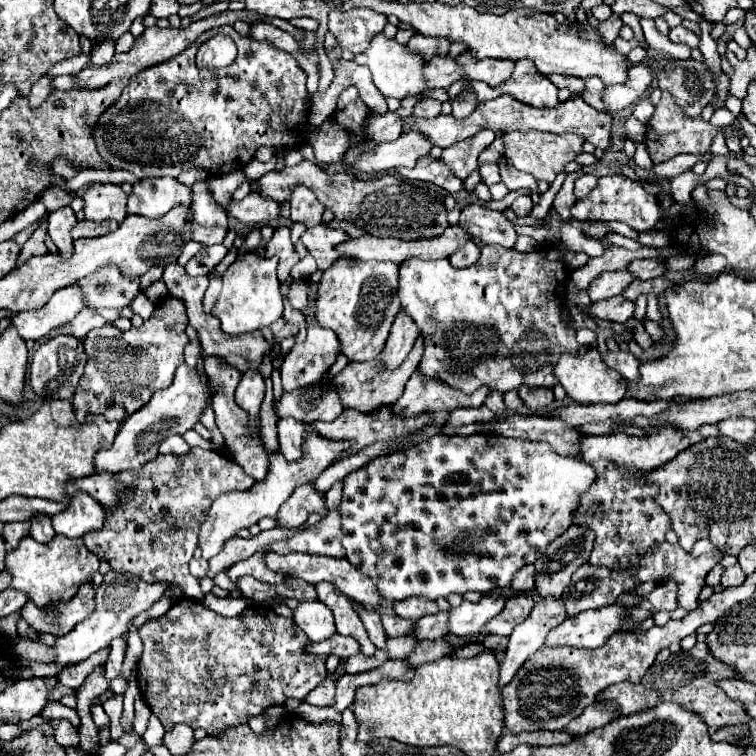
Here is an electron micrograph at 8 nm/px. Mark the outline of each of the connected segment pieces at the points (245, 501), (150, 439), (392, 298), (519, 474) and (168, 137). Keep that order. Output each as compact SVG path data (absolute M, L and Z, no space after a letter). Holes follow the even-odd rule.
M308 436L304 444L304 460L300 464L288 464L284 456L278 454L276 458L272 458L272 472L268 472L268 480L256 482L248 492L226 492L224 496L216 498L200 520L198 548L202 550L202 558L210 560L212 556L216 556L224 548L224 544L238 534L238 530L258 524L258 520L264 516L276 516L280 506L292 496L294 488L298 488L300 484L304 484L304 480L310 480L312 476L318 478L318 474L328 468L328 460L332 460L332 456L340 452L340 448L344 448L344 444L328 444L328 440Z
M180 364L176 370L174 382L166 388L156 392L152 400L140 408L140 412L134 412L118 430L116 440L112 448L100 450L94 458L94 472L122 472L122 470L140 470L144 464L148 464L158 454L158 444L162 444L172 434L184 434L190 430L196 422L204 406L208 406L208 398L212 394L212 386L204 386L200 382L198 370L188 370L186 364Z
M340 258L328 268L320 280L318 300L318 324L334 330L342 342L342 354L352 362L374 360L380 352L380 344L388 338L394 316L400 312L400 300L396 300L398 266L392 262L356 262Z
M436 434L408 448L408 452L400 452L400 456L380 456L372 460L368 468L350 472L344 478L340 516L342 516L342 532L344 532L342 544L346 550L346 560L374 582L382 598L392 602L406 600L410 596L426 596L430 600L438 600L442 596L446 598L452 592L464 594L468 590L476 590L486 594L494 588L506 588L516 570L520 570L526 564L532 564L536 558L544 554L546 546L554 538L564 534L564 530L572 524L572 510L576 500L580 498L580 492L586 492L594 480L596 480L596 472L592 466L570 456L560 456L552 452L548 444L532 444L530 440L508 440L502 436L480 436L480 434L472 434L472 436Z
M220 26L220 28L212 28L204 34L198 36L198 40L186 48L184 52L180 52L178 56L174 56L172 60L166 60L162 64L156 64L152 68L146 68L144 72L140 72L138 76L134 76L128 86L122 90L120 98L108 106L100 116L98 120L92 124L92 136L96 140L96 146L98 146L98 152L100 156L104 158L104 162L110 166L110 168L118 168L118 170L128 170L128 172L134 172L138 178L156 178L156 176L170 176L170 178L178 178L178 174L182 170L188 170L190 166L204 166L212 176L218 176L218 174L228 174L228 172L234 172L234 170L242 170L250 158L254 156L254 152L260 148L260 146L294 146L294 144L306 144L308 140L308 130L306 130L306 116L302 116L302 112L306 110L306 98L308 98L308 92L306 92L306 72L298 66L296 58L276 46L272 46L270 42L266 40L256 40L252 36L240 36L232 26ZM216 34L224 34L224 36L230 36L236 46L238 46L238 56L236 60L226 66L226 68L220 68L220 70L210 70L210 68L198 68L196 62L194 62L194 56L196 56L196 50L202 42L210 40L212 36Z

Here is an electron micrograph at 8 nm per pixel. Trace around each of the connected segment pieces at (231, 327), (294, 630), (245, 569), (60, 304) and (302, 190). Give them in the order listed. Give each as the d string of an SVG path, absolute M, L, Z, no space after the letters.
M248 252L228 266L222 276L222 284L224 286L212 308L212 314L220 320L224 332L234 336L244 332L258 332L282 316L284 302L280 294L280 282L276 278L276 260Z
M182 596L162 618L148 620L138 632L144 644L138 662L138 688L166 730L176 724L188 724L194 730L204 728L208 736L222 736L228 728L248 724L248 718L260 716L268 706L284 704L288 698L304 700L328 674L326 656L306 652L310 640L296 622L274 614L268 606L248 606L240 616L226 618L198 600Z
M260 550L260 552L256 552L254 556L250 556L248 560L242 560L242 562L238 562L238 564L234 564L232 568L228 568L228 570L226 570L228 578L230 578L232 582L236 582L240 576L250 574L250 576L254 576L256 580L266 582L266 584L280 584L280 582L284 580L284 576L280 576L280 572L270 572L270 570L266 568L266 564L264 564L264 552L266 552L266 550Z
M72 284L68 288L62 288L52 296L52 300L34 312L20 312L12 316L12 324L16 326L18 334L24 340L40 340L50 330L66 324L68 320L76 318L76 314L86 308L84 292L80 284Z
M296 184L292 188L290 204L292 204L292 216L290 216L292 222L302 222L306 226L312 226L322 220L324 206L318 202L316 194L312 190L308 190L306 186Z

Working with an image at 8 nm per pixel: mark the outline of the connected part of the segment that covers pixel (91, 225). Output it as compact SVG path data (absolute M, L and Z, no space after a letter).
M80 220L76 222L76 226L72 228L72 238L94 238L94 236L102 236L108 234L112 230L116 230L118 224L114 220L104 220L104 222L92 222L92 220Z

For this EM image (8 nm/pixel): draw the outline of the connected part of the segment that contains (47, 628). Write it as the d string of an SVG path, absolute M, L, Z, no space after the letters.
M88 582L80 586L72 600L50 604L48 608L36 608L36 604L28 600L22 608L22 618L36 632L50 632L54 636L62 636L64 632L72 630L80 620L88 618L94 606L94 588Z

